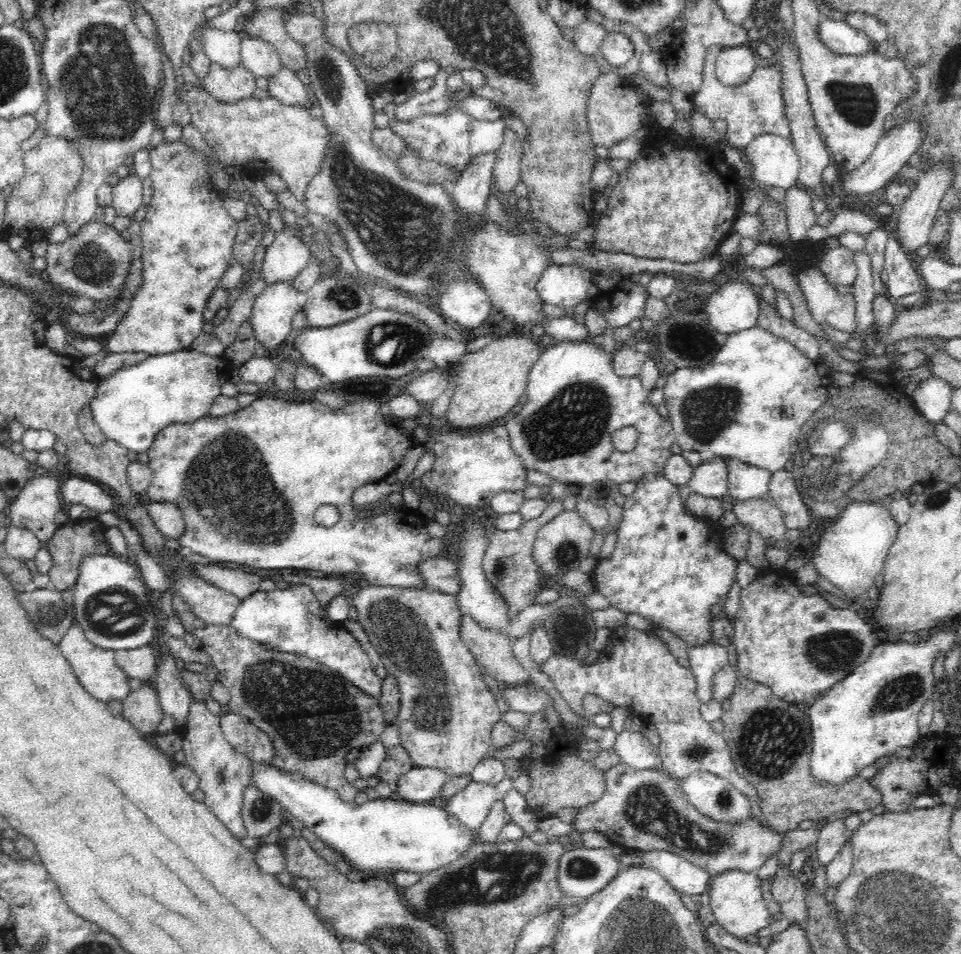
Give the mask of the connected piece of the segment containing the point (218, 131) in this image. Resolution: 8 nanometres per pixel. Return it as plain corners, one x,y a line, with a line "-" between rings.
194,85
196,88
188,86
184,92
188,98
188,104
190,104
190,110
187,112
190,113
191,123
197,130
197,136
208,143
218,160
224,166
244,166
244,162
257,162
256,168
274,168
274,172
284,179
287,190
290,190
296,200
300,202
305,184
319,169
327,147
327,130
325,130
324,122
318,112
300,107
299,104
288,106
270,96
268,98
248,96
248,98
234,100
232,103
224,103
223,100
212,98
203,86

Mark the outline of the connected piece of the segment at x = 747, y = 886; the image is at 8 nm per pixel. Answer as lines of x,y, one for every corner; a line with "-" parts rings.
729,870
713,877
709,884
709,905
714,912
716,923
738,938
750,937
759,930
766,929
773,915
762,897
762,882
756,872
747,873
740,870

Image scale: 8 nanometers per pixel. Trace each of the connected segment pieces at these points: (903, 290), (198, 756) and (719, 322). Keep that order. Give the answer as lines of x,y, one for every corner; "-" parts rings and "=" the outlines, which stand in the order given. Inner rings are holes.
888,235
885,248
885,269
888,274
887,295
898,299
914,294
920,289
920,275
916,266
897,246
896,238
=
199,700
192,702
183,729
181,729
181,749
185,754
185,761
182,764
190,767
199,777
198,789
206,795
203,802
226,829
238,839
244,839
247,836
247,830
242,817
242,790
246,786
255,787
250,778
251,766
249,763
251,760
240,754
227,741
221,727
220,717
210,713
205,702
-
183,729
186,729
186,732
183,732
=
734,278
711,294
702,311
713,328
732,335
757,326
761,307
755,286

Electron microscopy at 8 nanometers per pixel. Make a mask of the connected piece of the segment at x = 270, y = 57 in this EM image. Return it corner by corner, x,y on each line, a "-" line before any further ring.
243,32
240,34
240,56
244,67
255,76
270,78
283,67
280,61
280,54
272,44
264,42
255,36
247,36

